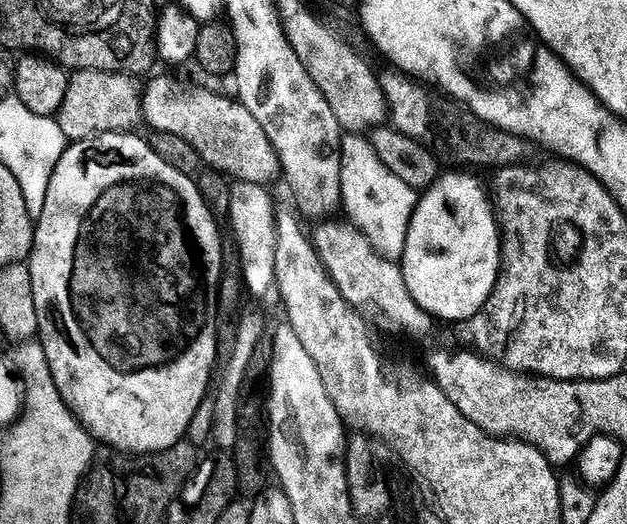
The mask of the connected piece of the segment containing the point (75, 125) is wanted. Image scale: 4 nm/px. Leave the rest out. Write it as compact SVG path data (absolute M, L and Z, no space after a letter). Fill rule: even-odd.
M77 70L69 78L66 99L56 120L72 143L102 134L131 132L143 122L145 92L143 82L131 74Z

